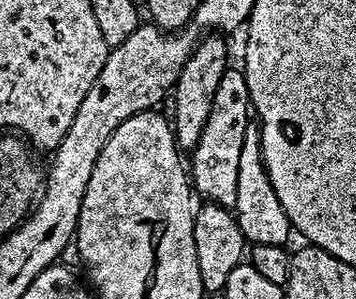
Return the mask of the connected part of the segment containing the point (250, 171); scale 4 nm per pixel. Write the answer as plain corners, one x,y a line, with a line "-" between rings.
250,122
243,134
241,155
238,158
238,183
235,193
235,204
232,207
236,216
239,230
249,245
261,246
262,244
274,244
284,246
292,229
289,217
282,209
278,196
274,193
270,184
268,173
265,170
264,161
261,158
260,128
257,123

